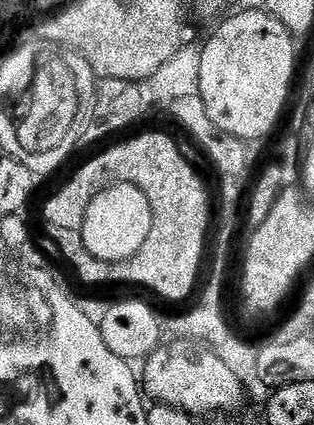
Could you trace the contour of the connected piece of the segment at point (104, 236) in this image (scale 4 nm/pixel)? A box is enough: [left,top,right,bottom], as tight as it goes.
[83,183,151,261]

